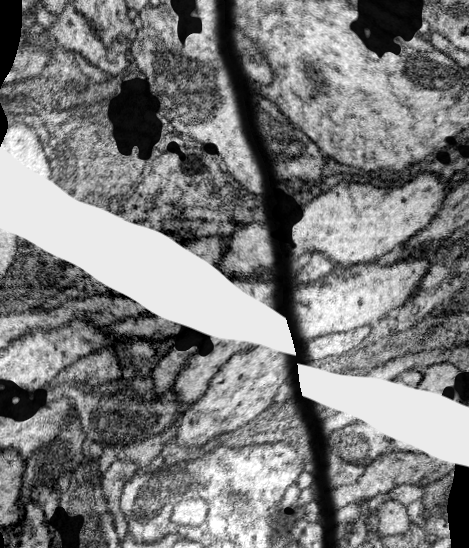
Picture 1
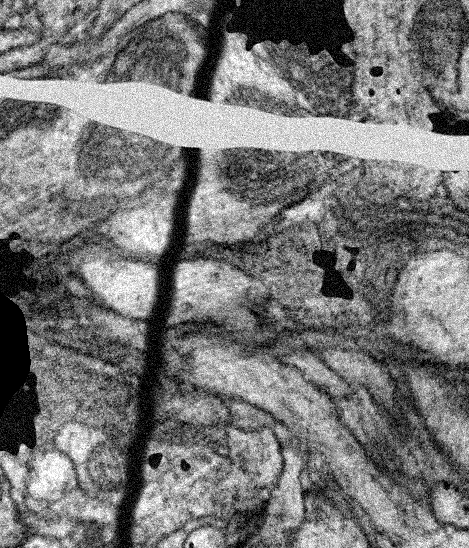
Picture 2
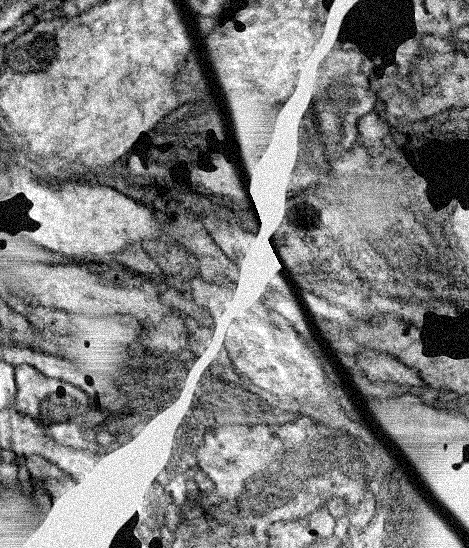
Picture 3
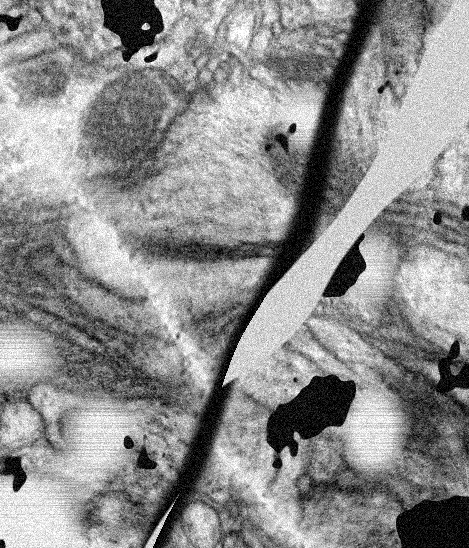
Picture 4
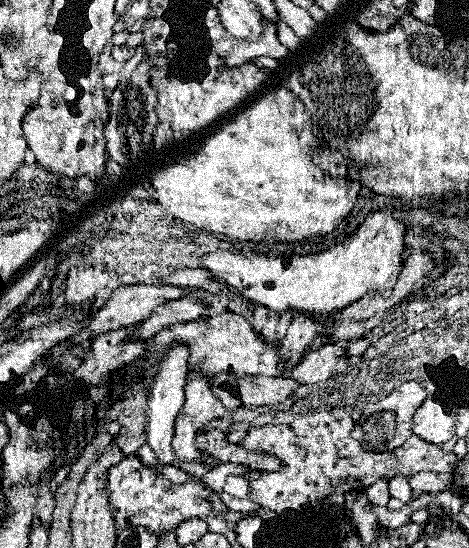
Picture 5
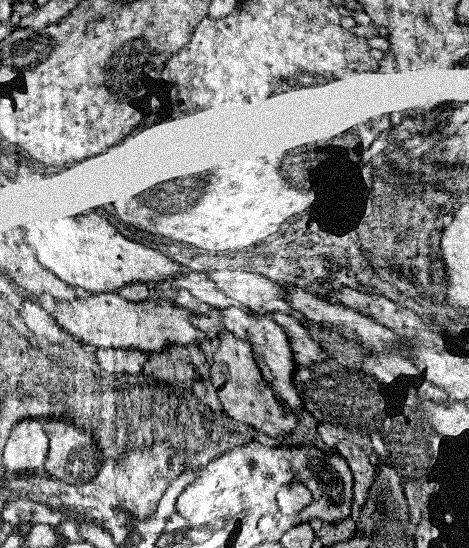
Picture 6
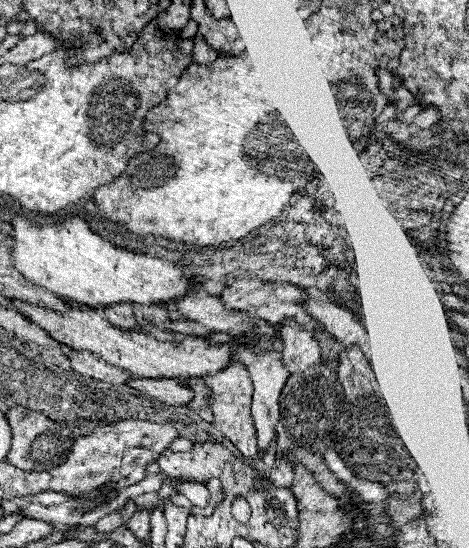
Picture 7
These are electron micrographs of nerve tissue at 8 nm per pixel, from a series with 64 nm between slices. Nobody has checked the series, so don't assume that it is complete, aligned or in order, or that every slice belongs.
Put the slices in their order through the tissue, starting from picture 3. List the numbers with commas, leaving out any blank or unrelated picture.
3, 1, 6, 7, 5, 4, 2

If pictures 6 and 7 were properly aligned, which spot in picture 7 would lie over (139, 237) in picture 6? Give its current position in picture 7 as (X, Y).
(124, 230)

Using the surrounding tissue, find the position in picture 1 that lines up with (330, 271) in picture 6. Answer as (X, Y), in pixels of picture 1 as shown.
(165, 219)

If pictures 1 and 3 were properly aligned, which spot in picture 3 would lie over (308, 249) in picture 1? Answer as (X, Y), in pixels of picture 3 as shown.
(151, 248)

